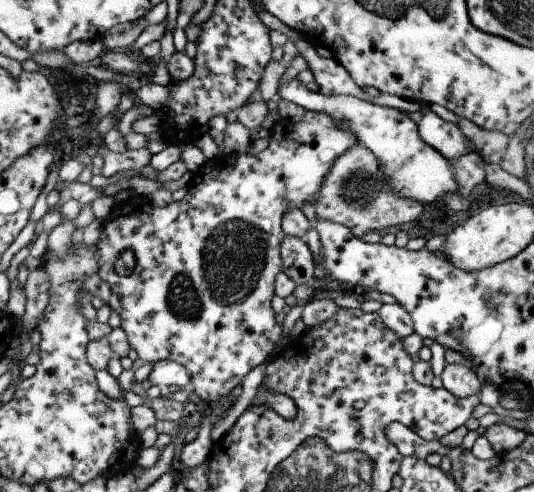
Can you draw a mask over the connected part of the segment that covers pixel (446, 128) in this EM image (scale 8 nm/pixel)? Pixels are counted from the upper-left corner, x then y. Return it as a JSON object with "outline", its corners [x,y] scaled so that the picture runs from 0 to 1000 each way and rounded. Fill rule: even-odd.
{"outline":[[[800,220],[783,226],[788,232],[785,252],[779,252],[783,278],[830,321],[845,325],[890,307],[888,295],[867,276],[856,254],[826,244]]]}

